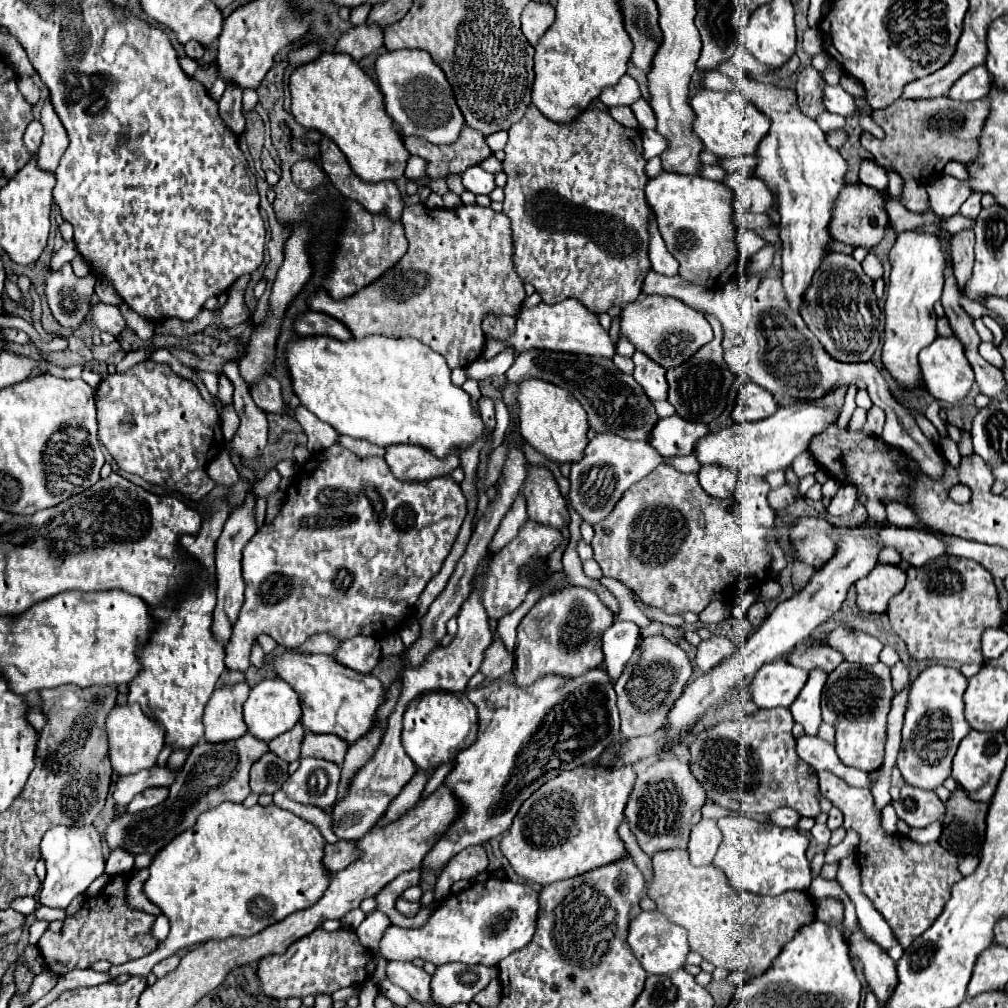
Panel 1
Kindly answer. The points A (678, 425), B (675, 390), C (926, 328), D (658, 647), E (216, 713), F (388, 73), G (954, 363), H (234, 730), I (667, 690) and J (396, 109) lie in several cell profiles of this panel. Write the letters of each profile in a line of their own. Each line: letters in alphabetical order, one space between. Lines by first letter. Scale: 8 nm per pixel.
A
B
C
D I
E H
F J
G

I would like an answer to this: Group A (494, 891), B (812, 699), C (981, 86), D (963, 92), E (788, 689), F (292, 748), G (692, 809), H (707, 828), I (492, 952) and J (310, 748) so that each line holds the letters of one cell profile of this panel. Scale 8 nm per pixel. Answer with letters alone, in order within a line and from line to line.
A I
B
C D
E
F
G
H
J

